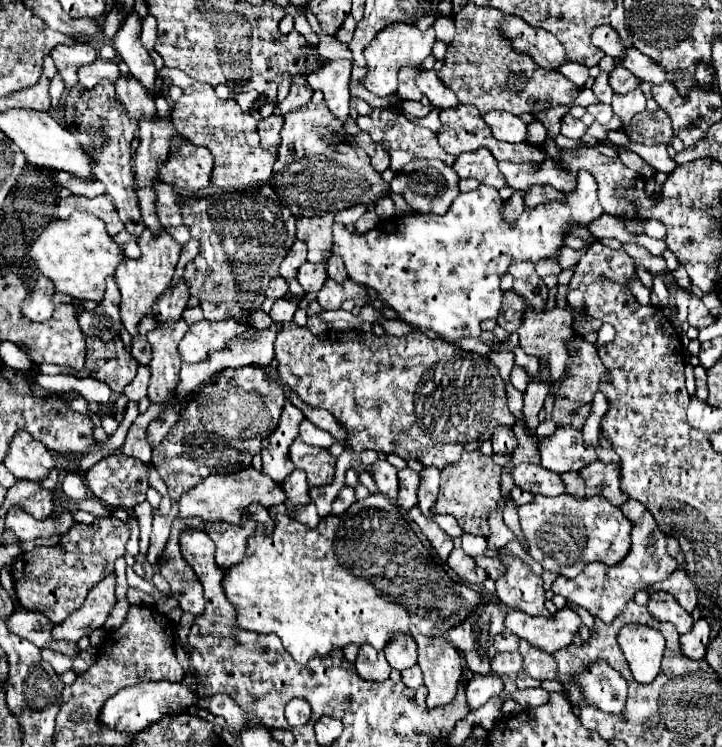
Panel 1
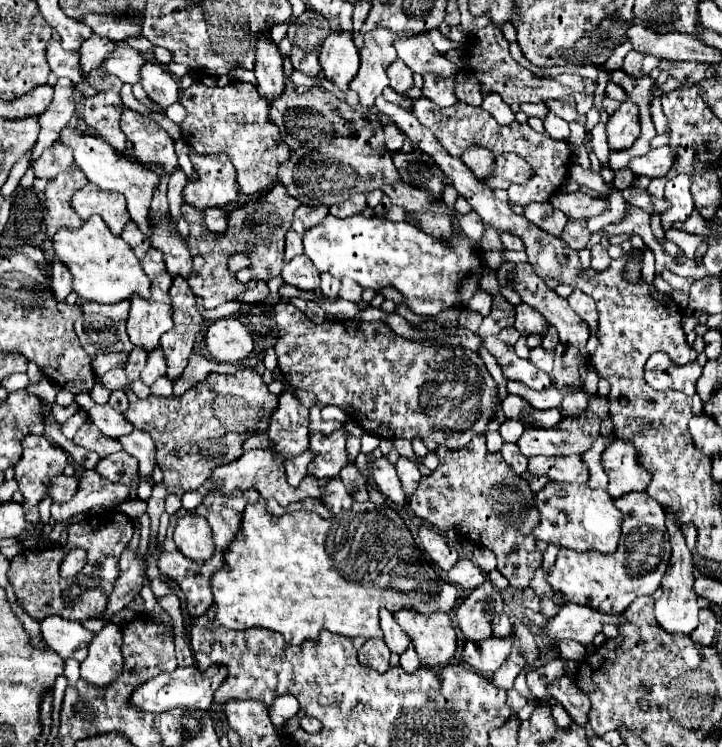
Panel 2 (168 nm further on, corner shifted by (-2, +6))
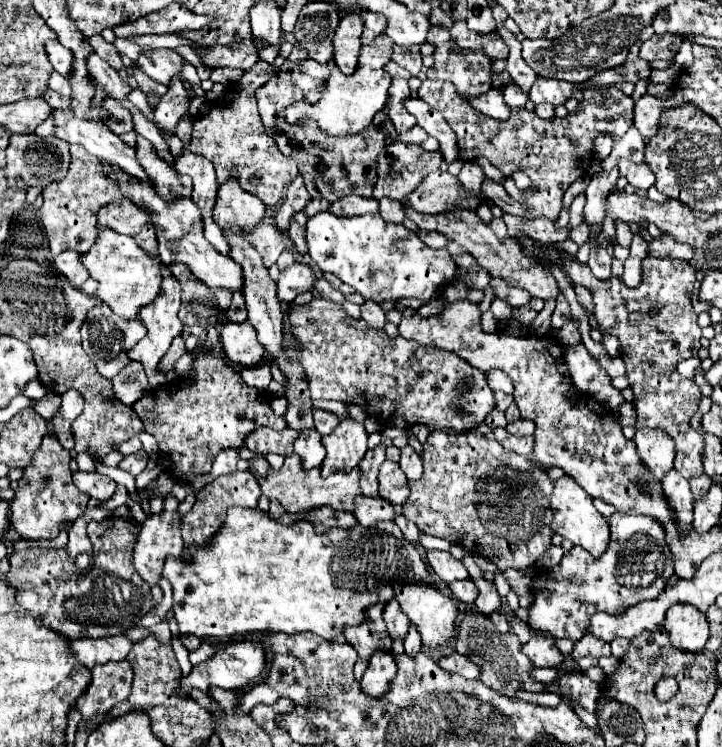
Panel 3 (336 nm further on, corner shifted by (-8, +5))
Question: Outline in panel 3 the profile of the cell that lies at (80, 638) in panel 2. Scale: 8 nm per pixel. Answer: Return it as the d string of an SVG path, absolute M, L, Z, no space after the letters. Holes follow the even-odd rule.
M125 635L105 639L73 639L69 641L69 651L81 665L91 669L95 663L125 659L131 645L133 643Z

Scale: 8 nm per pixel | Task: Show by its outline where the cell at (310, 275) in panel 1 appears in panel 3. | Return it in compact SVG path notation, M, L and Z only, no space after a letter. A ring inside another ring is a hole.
M293 263L289 269L283 269L277 281L277 295L281 301L291 303L297 295L311 291L317 283L317 275L305 263Z

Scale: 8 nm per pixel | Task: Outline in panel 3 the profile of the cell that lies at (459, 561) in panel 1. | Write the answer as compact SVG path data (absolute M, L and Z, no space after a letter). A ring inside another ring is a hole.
M471 577L449 583L449 589L451 589L453 595L455 595L457 599L461 599L463 603L473 603L473 599L477 597L477 585L473 583Z

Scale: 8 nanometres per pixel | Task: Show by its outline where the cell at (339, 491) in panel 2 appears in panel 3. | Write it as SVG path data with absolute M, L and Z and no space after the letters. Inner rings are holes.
M365 495L355 497L353 515L363 527L373 527L373 523L377 521L389 521L395 517L391 503L375 497L365 497Z

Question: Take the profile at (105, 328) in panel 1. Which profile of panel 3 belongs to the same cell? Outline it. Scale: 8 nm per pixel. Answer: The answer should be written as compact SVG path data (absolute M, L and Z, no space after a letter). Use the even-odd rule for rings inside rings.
M101 303L101 305L95 305L89 311L89 315L87 315L87 319L85 319L83 327L81 327L81 337L83 337L83 347L85 347L87 355L93 359L97 371L105 379L113 379L125 365L131 363L127 351L133 347L133 343L137 343L145 335L145 331L147 329L145 329L145 325L143 325L143 321L139 317L135 317L131 321L121 319L119 315L113 313L111 307Z

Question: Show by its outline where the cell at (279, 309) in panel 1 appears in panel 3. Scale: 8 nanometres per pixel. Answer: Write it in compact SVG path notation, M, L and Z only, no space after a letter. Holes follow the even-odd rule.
M249 321L225 323L221 329L221 345L223 355L243 367L255 367L267 355L261 343L257 343L253 325Z

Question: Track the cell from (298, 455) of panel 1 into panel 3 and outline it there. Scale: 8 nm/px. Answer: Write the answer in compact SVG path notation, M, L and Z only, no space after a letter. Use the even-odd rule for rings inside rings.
M351 417L343 419L343 421L339 423L339 427L337 427L331 435L321 437L323 447L327 449L327 455L325 455L323 465L321 465L321 477L331 475L333 471L351 471L351 469L355 469L357 463L359 463L359 461L365 457L365 453L367 453L367 437L369 437L369 435L367 435L365 427L363 427L361 423L357 423L355 419L351 419Z

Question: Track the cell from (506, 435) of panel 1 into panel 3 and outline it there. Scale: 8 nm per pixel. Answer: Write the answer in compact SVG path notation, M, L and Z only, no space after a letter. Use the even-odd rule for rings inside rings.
M519 419L519 421L515 421L515 423L509 423L505 429L507 429L509 435L527 437L527 435L533 435L535 423L533 423L533 421L527 421L527 419Z

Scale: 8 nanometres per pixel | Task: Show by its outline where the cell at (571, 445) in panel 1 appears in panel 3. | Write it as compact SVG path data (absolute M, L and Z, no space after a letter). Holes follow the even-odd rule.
M507 437L503 443L501 443L505 449L509 451L515 451L519 455L531 455L533 453L533 445L535 445L535 439L533 437Z

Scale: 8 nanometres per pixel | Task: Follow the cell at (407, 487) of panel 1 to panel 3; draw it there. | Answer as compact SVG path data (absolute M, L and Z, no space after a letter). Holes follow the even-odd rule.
M411 445L401 449L401 461L399 461L403 473L407 475L409 481L417 481L423 475L423 463L421 457L415 453L415 449Z

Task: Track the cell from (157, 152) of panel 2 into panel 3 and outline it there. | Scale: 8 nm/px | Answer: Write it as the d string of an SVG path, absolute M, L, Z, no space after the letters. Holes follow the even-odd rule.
M137 135L135 151L137 151L137 159L139 159L141 167L147 171L155 191L163 199L169 199L169 195L185 195L185 197L191 195L191 189L193 189L191 177L177 173L169 161L159 157L155 147L145 137Z

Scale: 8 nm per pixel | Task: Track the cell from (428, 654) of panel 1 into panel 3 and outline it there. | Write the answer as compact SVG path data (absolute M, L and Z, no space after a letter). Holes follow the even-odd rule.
M409 583L403 587L395 587L395 599L401 605L401 611L409 617L409 621L417 627L423 645L427 649L439 649L451 639L455 639L455 617L457 607L449 595L443 595L439 589L425 583Z

